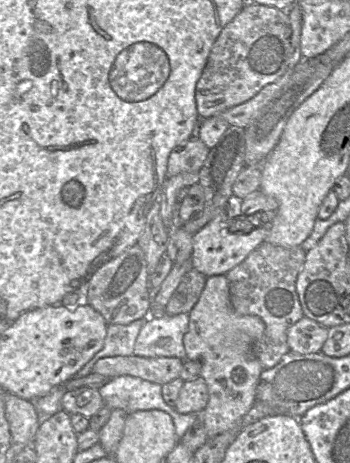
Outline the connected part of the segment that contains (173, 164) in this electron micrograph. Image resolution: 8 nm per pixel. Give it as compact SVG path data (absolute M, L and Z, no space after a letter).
M191 137L171 151L167 163L167 177L181 173L199 172L209 151L210 148L200 138Z

